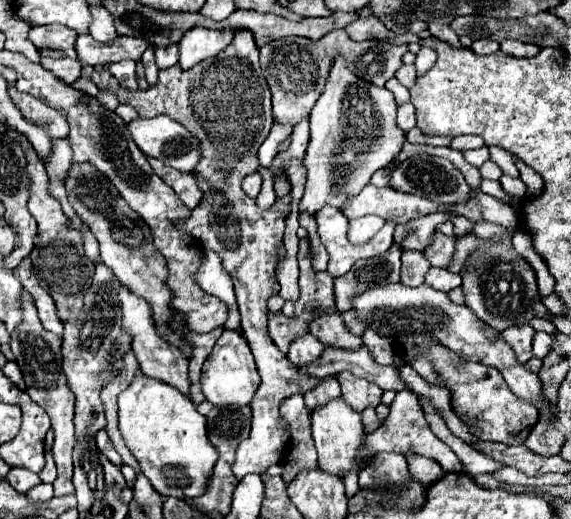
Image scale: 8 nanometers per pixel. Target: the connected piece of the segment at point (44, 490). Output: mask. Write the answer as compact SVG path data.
M38 484L36 488L26 492L26 498L32 502L48 502L48 500L52 500L52 496L54 496L52 484Z

